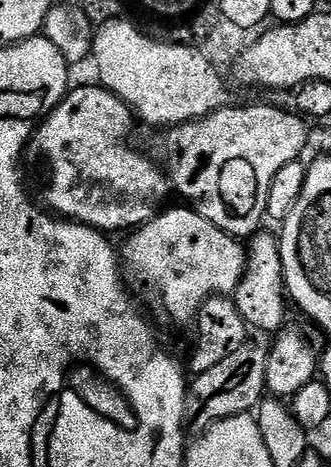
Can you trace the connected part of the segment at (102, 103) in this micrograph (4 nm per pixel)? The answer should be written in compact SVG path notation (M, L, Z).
M100 85L76 87L66 94L51 114L38 122L32 139L25 145L23 167L33 174L33 183L37 186L36 198L52 214L93 227L96 231L114 233L139 228L151 222L166 206L165 198L171 195L169 176L147 156L125 144L125 138L133 131L135 114L124 100Z

